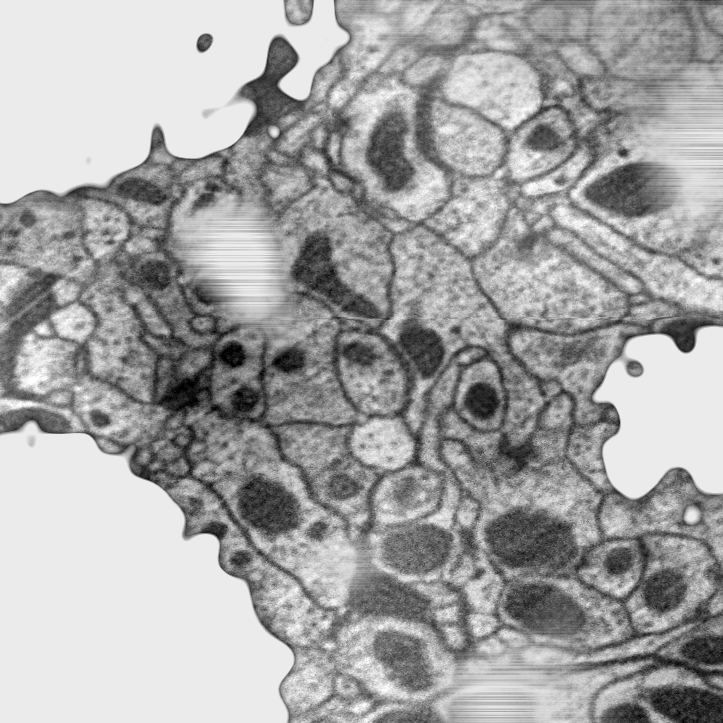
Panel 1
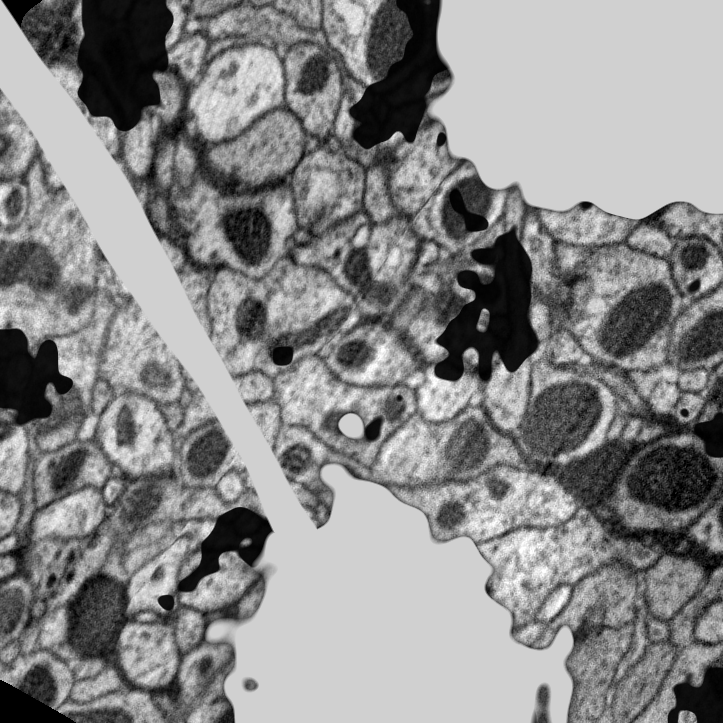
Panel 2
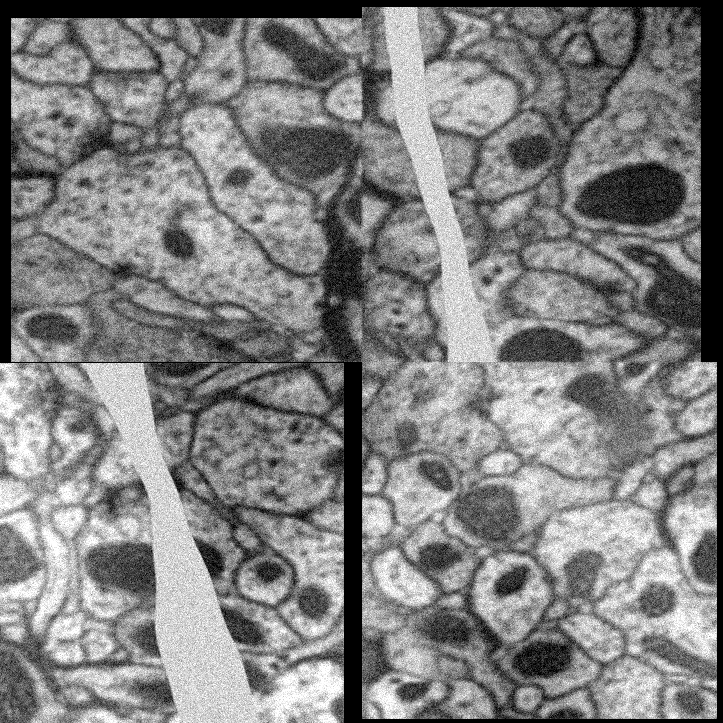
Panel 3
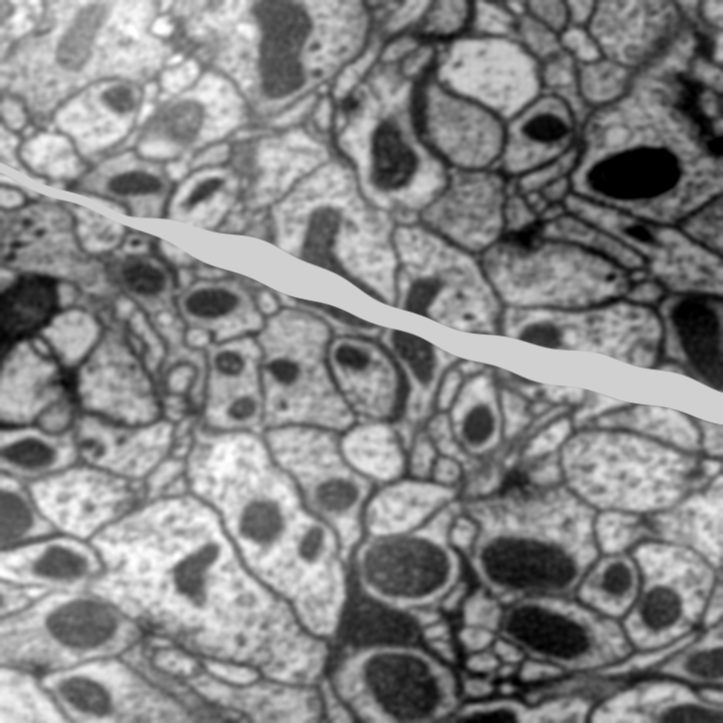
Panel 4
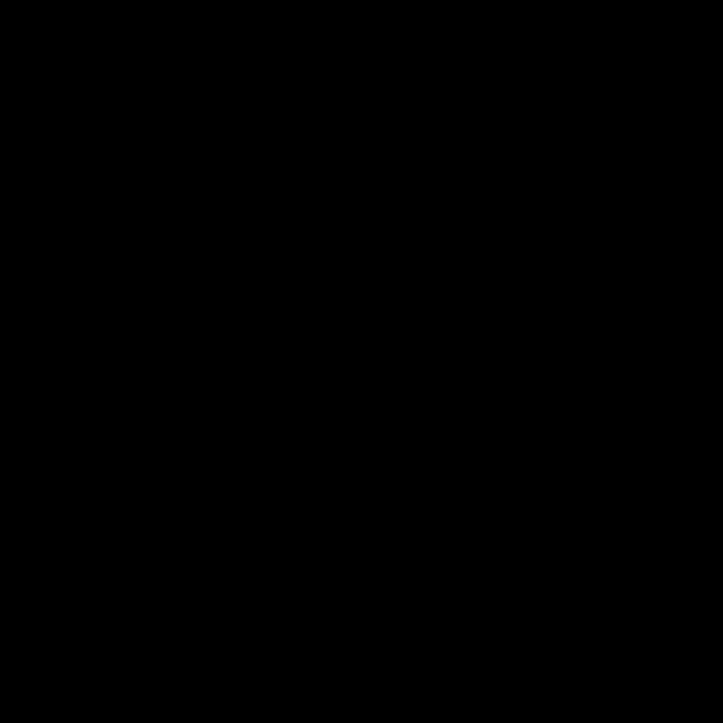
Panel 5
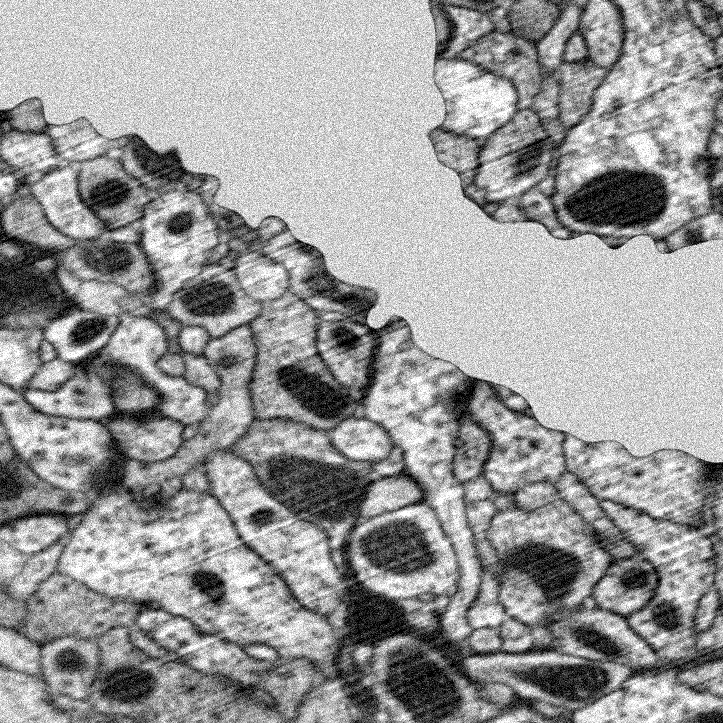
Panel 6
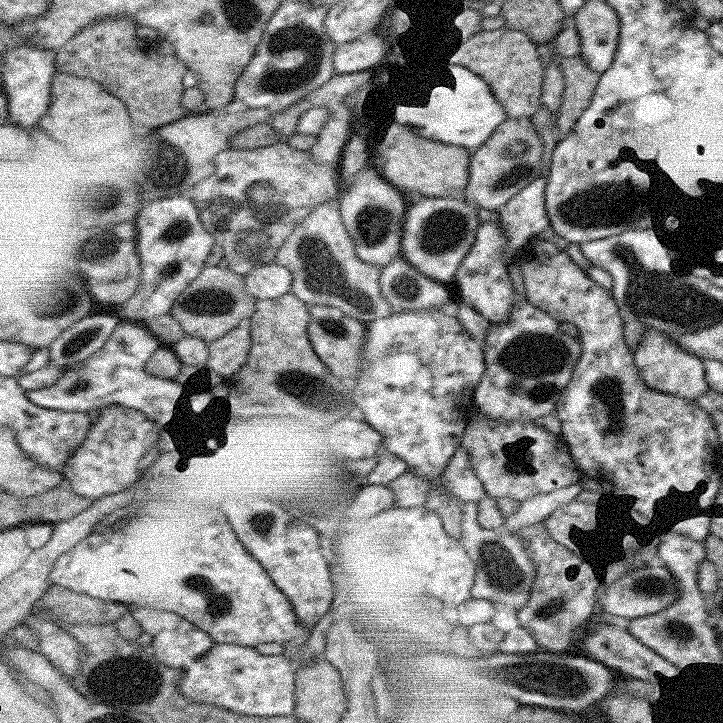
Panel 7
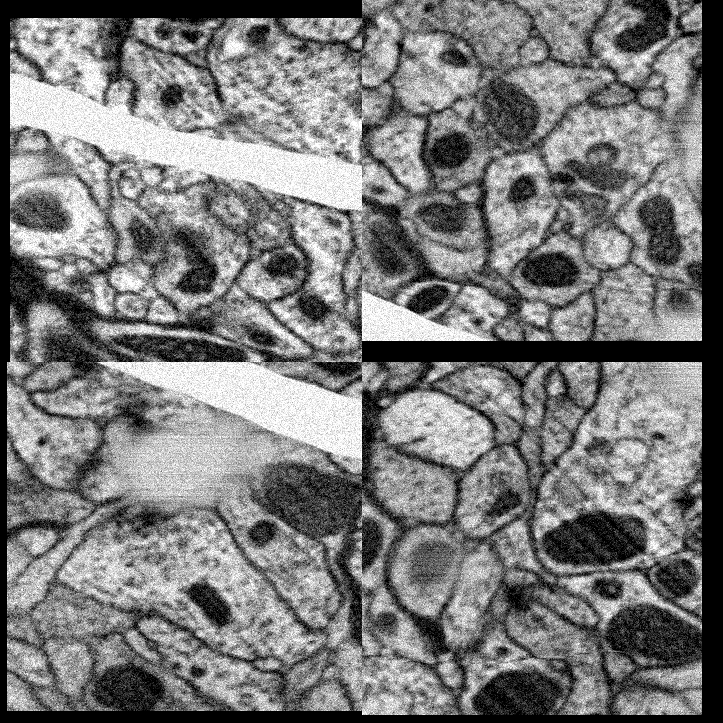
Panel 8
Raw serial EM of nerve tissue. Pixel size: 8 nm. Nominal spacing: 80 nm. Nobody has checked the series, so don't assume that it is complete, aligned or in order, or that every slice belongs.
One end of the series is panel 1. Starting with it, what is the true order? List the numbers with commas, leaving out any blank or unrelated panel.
1, 4, 2, 3, 6, 8, 7

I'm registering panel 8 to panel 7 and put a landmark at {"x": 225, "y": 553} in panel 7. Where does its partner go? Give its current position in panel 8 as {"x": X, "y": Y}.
{"x": 226, "y": 565}

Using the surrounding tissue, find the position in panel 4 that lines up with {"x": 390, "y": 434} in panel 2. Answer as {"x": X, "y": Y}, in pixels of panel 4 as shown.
{"x": 304, "y": 424}

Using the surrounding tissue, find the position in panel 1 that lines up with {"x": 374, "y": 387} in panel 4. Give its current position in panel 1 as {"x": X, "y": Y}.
{"x": 376, "y": 380}

